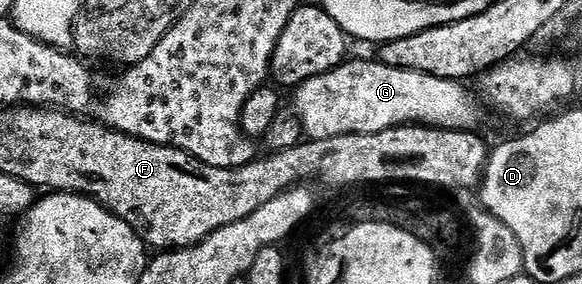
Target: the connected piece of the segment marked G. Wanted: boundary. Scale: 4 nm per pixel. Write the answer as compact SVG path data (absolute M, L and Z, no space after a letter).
M344 60L337 68L333 68L329 72L325 72L321 76L313 76L313 80L305 80L300 86L294 87L295 103L293 109L297 117L303 125L303 133L311 140L325 140L333 136L345 136L346 134L372 134L373 132L385 132L394 126L436 126L439 130L475 130L479 122L479 106L481 102L474 93L471 94L466 90L466 85L463 82L454 82L448 78L441 76L429 76L425 72L417 72L409 68L393 68L386 66L384 62L372 60L372 62L351 62L352 60Z

